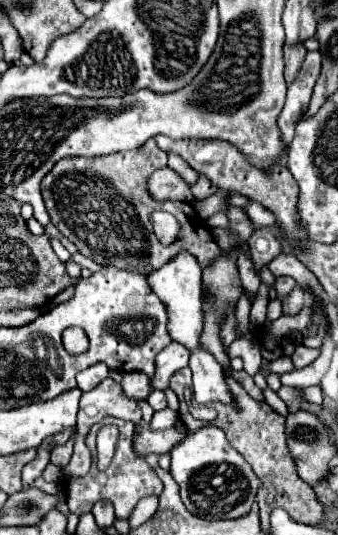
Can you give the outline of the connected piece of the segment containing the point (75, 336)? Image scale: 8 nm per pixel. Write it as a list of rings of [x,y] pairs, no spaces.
[[[77,327],[65,329],[65,333],[63,333],[63,347],[65,347],[71,355],[83,353],[83,351],[89,347],[89,341],[87,341],[85,331],[83,331],[83,329],[77,329]]]

